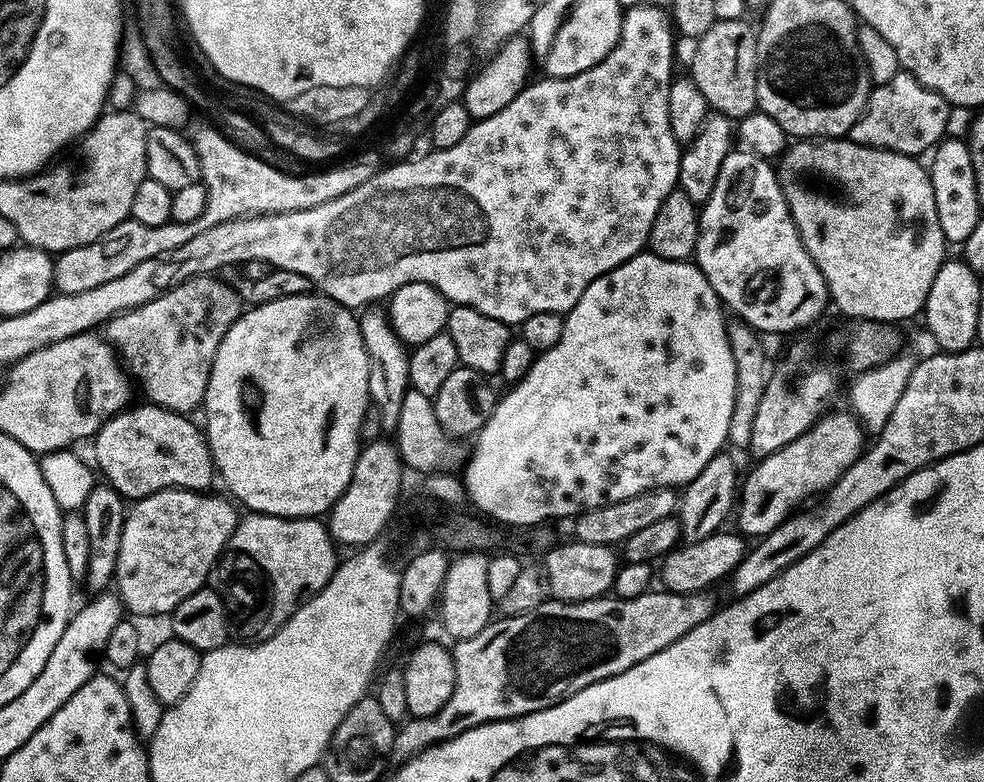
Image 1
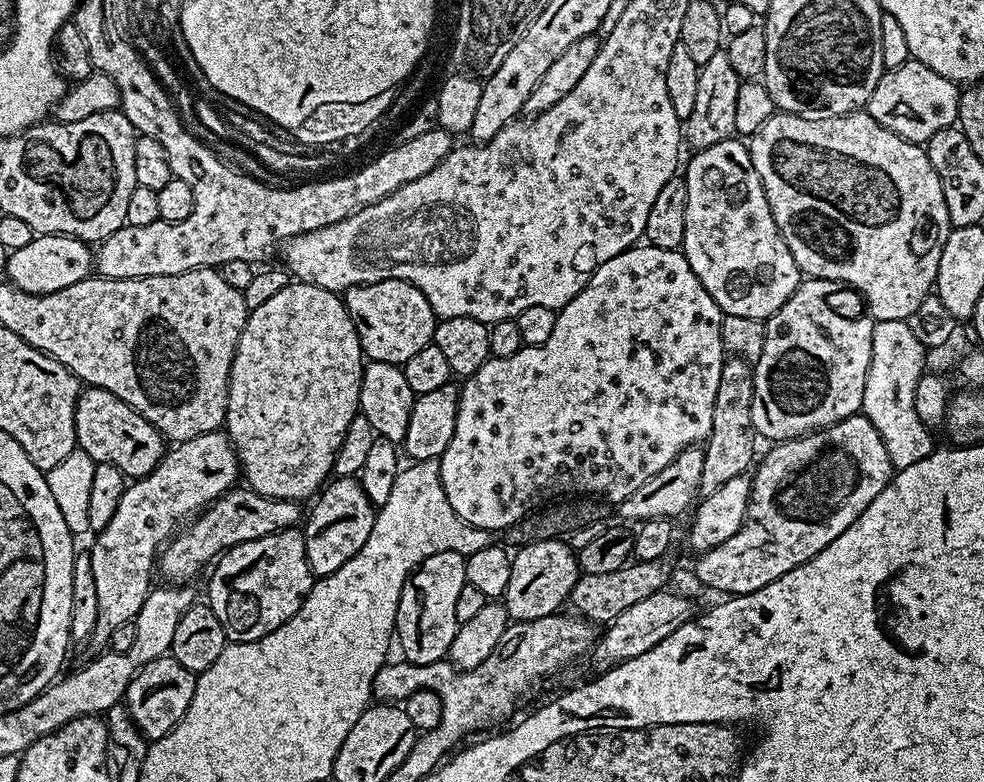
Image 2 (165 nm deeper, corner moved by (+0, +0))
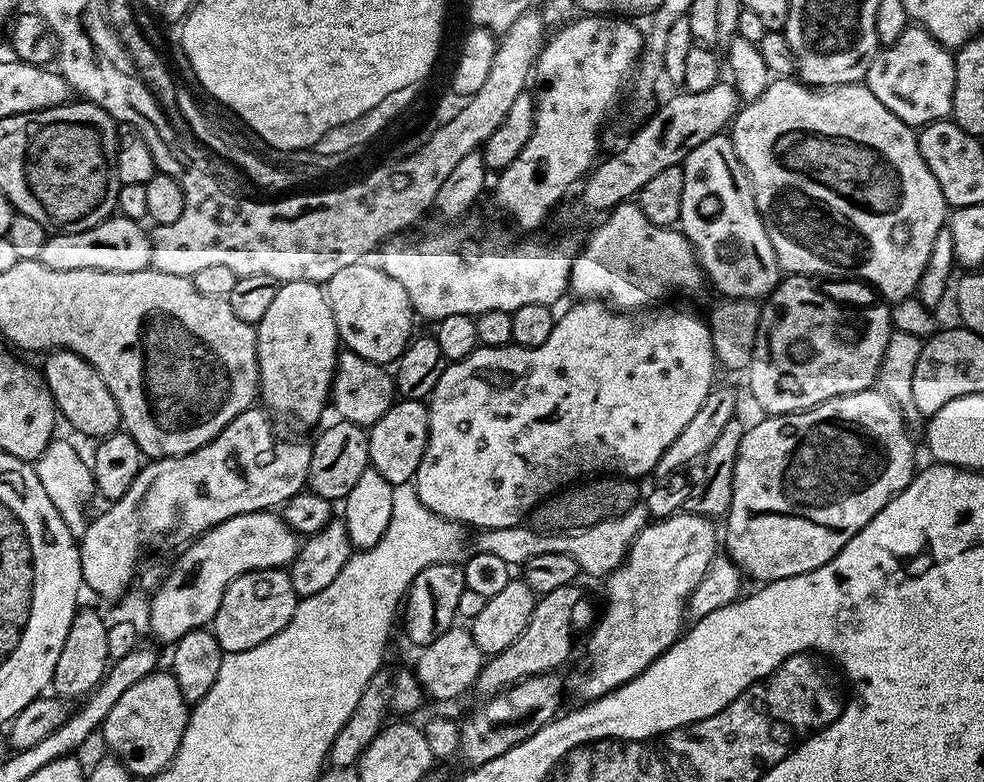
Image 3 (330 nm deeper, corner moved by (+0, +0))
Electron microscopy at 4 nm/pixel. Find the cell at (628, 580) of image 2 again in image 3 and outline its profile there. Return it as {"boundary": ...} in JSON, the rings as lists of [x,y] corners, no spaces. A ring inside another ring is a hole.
{"boundary":[[[575,583],[558,586],[558,590],[545,592],[537,599],[530,614],[530,622],[526,622],[526,630],[522,630],[522,634],[518,634],[518,638],[514,638],[514,642],[510,642],[506,650],[485,663],[476,679],[475,691],[495,694],[528,676],[540,676],[544,672],[560,670],[572,652],[572,611],[580,600],[580,592],[576,587]]]}

